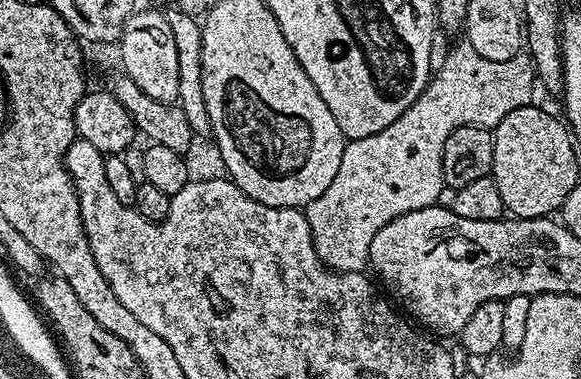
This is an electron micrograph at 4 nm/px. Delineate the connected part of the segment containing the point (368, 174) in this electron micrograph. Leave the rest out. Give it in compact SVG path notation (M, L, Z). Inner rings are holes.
M460 41L450 52L442 59L442 64L437 64L436 70L431 74L429 83L420 93L420 97L416 97L416 101L412 101L412 105L408 105L408 109L404 109L404 113L400 113L400 117L396 117L396 121L392 121L392 125L388 125L388 129L380 129L380 133L372 133L372 137L360 137L359 139L351 139L347 142L344 149L344 157L340 157L340 170L336 172L336 177L332 177L332 185L328 185L328 189L324 189L324 193L320 193L320 197L316 197L316 201L312 201L304 208L304 214L308 221L308 229L312 233L312 241L316 253L320 257L320 261L325 263L332 271L360 271L365 272L370 262L370 246L372 245L372 237L376 237L376 233L380 233L380 229L384 229L384 225L388 225L388 221L392 221L396 217L400 217L404 213L412 213L419 211L425 207L433 207L439 202L438 199L444 192L444 184L442 182L442 154L444 153L444 141L448 141L450 134L461 127L484 127L493 129L496 125L500 125L500 121L504 121L504 117L508 117L508 113L512 113L512 109L520 109L531 104L532 93L536 89L536 76L534 66L529 54L519 53L508 61L488 61L485 57L480 57L476 50L467 41Z

